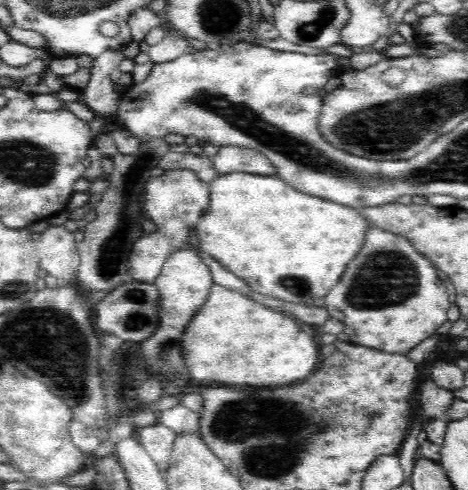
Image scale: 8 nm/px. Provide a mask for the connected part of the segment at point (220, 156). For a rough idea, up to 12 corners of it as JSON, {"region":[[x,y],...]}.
{"region":[[223,147],[213,158],[218,175],[273,175],[265,156],[247,148]]}

